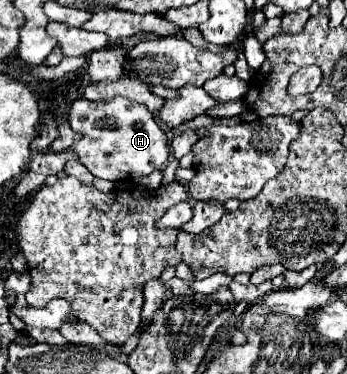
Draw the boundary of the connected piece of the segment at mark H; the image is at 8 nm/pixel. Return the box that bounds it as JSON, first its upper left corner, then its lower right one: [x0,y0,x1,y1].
[69,98,171,180]

